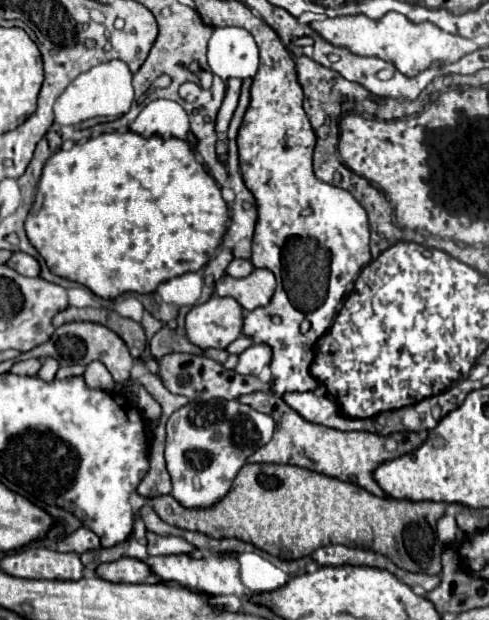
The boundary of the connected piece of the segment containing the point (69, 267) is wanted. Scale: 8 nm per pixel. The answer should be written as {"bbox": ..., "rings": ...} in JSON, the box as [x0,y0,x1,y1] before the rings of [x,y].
{"bbox":[25,132,227,300],"rings":[[[113,132],[77,142],[71,150],[57,150],[45,162],[25,232],[51,272],[87,286],[99,298],[113,300],[127,292],[151,294],[163,280],[199,272],[219,248],[227,220],[227,202],[211,174],[195,160],[189,142]]]}

